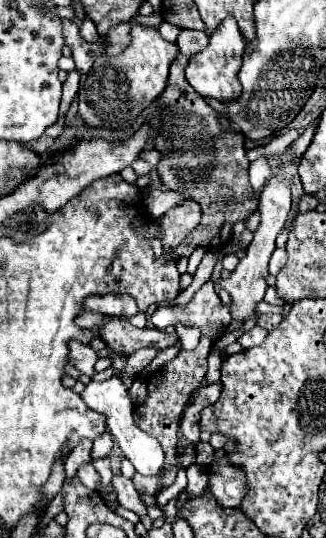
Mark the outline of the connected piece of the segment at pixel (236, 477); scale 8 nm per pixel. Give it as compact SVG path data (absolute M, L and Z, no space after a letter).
M215 461L209 467L209 491L217 499L221 507L239 507L245 499L245 473L237 469L237 465L229 465L227 461Z

